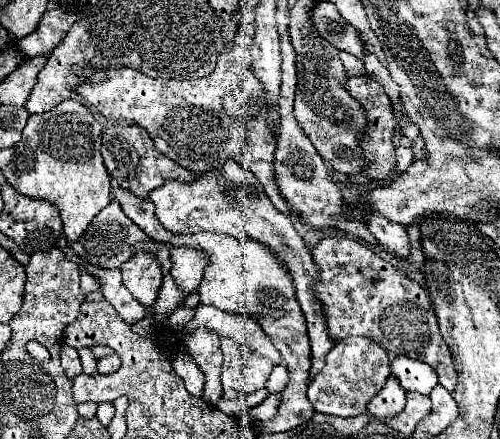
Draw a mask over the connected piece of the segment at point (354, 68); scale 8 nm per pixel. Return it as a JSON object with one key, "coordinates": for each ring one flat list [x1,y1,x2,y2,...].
{"coordinates":[[339,51,339,59,343,61,343,65,345,65,345,69,347,69,347,73,353,77,353,75,365,75,365,65,363,65,363,61,359,61,359,59,355,59,351,53,347,55,345,51]]}

